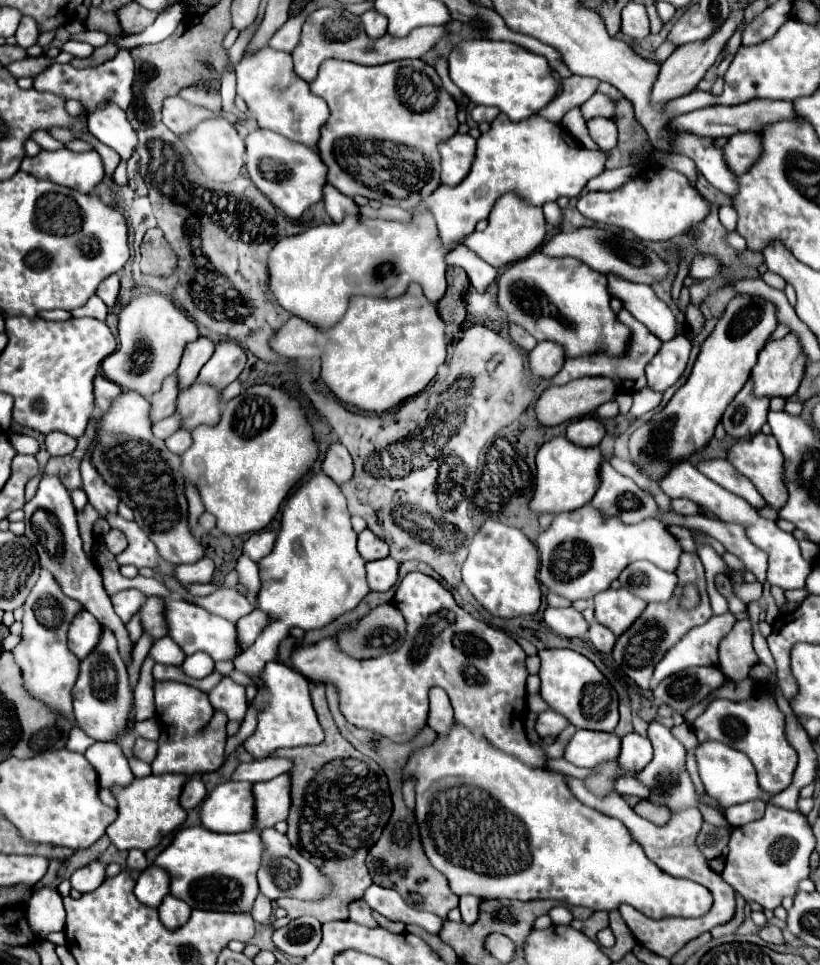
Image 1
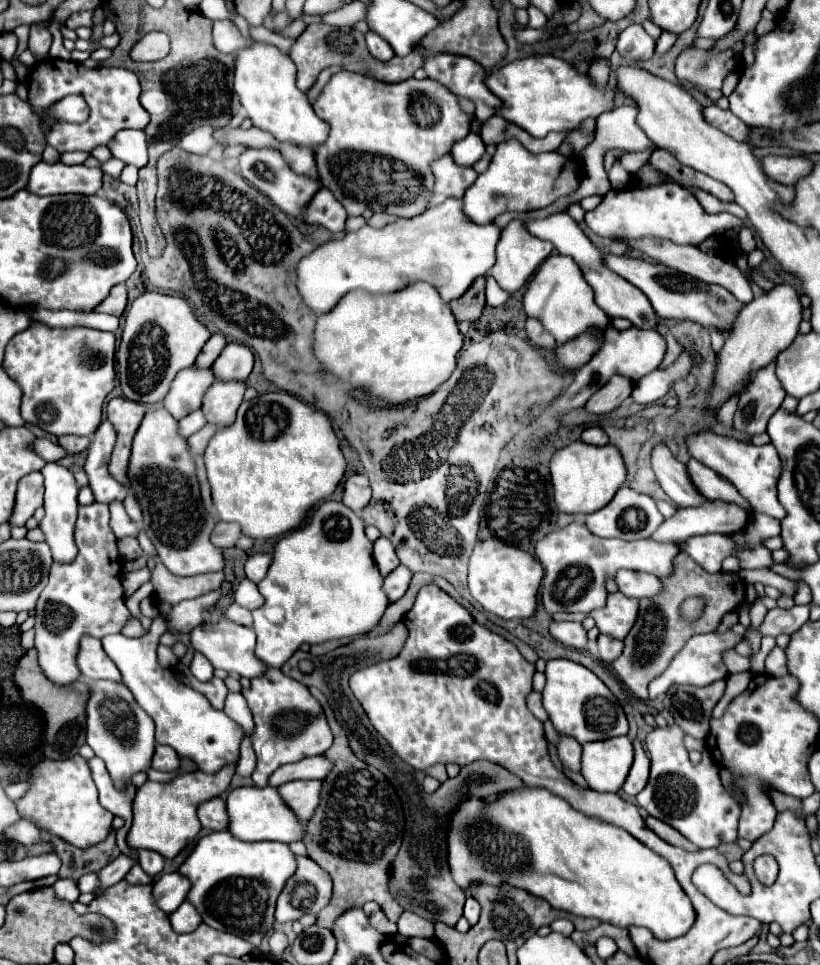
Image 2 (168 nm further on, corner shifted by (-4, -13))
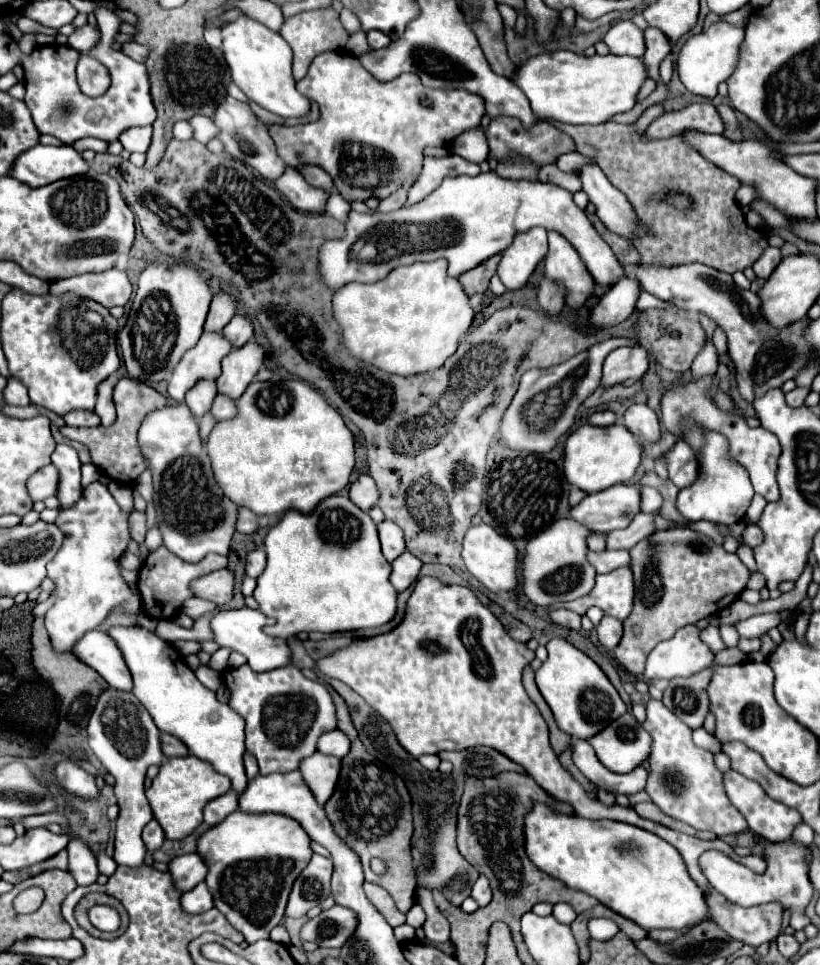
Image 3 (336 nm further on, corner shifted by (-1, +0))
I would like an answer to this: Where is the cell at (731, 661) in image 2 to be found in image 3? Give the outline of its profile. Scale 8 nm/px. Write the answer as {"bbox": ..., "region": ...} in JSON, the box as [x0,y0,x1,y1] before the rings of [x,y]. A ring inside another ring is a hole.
{"bbox":[701,626,725,652],"region":[[[707,626],[707,628],[701,632],[701,640],[705,640],[707,646],[709,646],[713,652],[725,650],[725,642],[721,640],[721,634],[719,634],[719,628],[717,628],[717,626]]]}

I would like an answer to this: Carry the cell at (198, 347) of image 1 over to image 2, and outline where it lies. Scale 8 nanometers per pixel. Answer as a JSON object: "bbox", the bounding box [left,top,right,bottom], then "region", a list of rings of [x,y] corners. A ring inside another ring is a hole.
{"bbox":[196,335,228,367],"region":[[[212,335],[208,339],[208,343],[202,347],[198,359],[196,359],[196,365],[198,367],[212,367],[212,363],[216,361],[216,357],[222,353],[222,349],[226,347],[228,341],[224,341],[224,335]]]}

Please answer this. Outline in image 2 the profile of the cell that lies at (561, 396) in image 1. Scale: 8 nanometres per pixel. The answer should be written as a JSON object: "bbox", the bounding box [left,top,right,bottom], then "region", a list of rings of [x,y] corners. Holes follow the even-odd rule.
{"bbox":[586,375,634,413],"region":[[[614,375],[602,389],[598,389],[590,401],[586,403],[586,411],[590,413],[610,413],[612,409],[620,407],[624,399],[630,397],[634,383],[628,381],[624,375]]]}

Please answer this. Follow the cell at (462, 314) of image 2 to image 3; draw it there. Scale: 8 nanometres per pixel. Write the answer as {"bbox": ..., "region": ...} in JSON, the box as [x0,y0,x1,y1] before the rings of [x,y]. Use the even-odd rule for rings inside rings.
{"bbox":[459,254,501,296],"region":[[[501,254],[491,256],[489,260],[485,260],[483,264],[479,264],[477,268],[473,268],[473,270],[469,270],[469,272],[465,272],[465,274],[459,276],[459,282],[461,282],[461,286],[463,286],[463,290],[465,290],[467,296],[481,294],[481,292],[487,290],[489,278],[495,274],[499,260],[501,260]]]}

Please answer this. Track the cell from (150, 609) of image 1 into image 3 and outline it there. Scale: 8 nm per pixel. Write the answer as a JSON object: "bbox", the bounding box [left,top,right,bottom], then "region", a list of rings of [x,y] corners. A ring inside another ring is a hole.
{"bbox":[189,568,235,606],"region":[[[223,568],[193,580],[189,588],[195,598],[203,598],[203,600],[215,602],[217,606],[225,606],[233,598],[233,586],[235,586],[233,572]]]}

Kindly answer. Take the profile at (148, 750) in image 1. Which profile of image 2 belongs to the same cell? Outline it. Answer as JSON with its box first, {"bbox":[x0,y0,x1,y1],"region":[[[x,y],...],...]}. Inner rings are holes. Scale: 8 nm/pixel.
{"bbox":[152,745,180,771],"region":[[[156,745],[156,753],[152,759],[152,769],[158,771],[178,771],[180,767],[180,757],[176,751],[172,751],[172,747],[168,745]]]}

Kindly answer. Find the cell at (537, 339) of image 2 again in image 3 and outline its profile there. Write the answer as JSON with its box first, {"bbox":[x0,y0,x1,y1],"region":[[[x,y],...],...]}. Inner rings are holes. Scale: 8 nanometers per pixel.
{"bbox":[537,280,563,316],"region":[[[541,280],[539,292],[537,292],[537,304],[547,316],[557,316],[563,308],[563,290],[561,290],[561,286],[557,286],[549,280]]]}

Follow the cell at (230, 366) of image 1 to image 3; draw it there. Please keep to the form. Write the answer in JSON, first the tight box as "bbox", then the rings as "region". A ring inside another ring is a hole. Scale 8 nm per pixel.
{"bbox":[223,316,253,348],"region":[[[233,316],[231,322],[223,330],[223,336],[231,342],[233,348],[239,348],[239,346],[245,346],[253,338],[253,326],[247,318]]]}

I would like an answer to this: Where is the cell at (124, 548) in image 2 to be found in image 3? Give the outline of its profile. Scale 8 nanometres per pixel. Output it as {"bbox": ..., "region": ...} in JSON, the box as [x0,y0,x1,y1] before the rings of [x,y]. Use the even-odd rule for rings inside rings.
{"bbox":[129,512,147,544],"region":[[[131,512],[131,516],[129,516],[129,532],[131,532],[131,538],[133,538],[137,544],[143,544],[145,532],[147,532],[145,514],[141,514],[141,512]]]}

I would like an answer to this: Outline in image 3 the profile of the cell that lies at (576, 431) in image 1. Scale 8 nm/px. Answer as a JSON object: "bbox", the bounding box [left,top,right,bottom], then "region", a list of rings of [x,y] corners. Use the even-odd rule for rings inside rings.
{"bbox":[589,410,617,426],"region":[[[605,410],[605,412],[595,412],[595,414],[589,416],[589,424],[591,424],[591,426],[611,426],[611,424],[615,424],[615,422],[617,422],[617,418],[615,418],[615,414],[609,412],[609,410]]]}

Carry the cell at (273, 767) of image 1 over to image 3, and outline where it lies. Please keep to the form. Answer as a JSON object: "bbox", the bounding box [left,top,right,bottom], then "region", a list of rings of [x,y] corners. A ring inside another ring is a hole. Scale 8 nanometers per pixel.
{"bbox":[317,730,349,758],"region":[[[341,730],[327,732],[327,734],[323,734],[323,736],[319,738],[319,742],[317,742],[317,752],[343,758],[343,756],[349,752],[349,738],[345,738],[345,734],[341,734]]]}

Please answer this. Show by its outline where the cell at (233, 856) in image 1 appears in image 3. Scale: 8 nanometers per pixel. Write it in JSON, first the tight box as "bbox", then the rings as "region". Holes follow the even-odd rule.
{"bbox":[197,810,311,944],"region":[[[235,810],[229,814],[225,820],[221,820],[217,826],[211,826],[201,838],[197,840],[197,854],[205,860],[207,864],[207,876],[205,884],[209,886],[213,894],[213,904],[215,908],[245,936],[249,944],[269,938],[271,928],[275,928],[281,918],[285,916],[285,902],[291,890],[293,880],[305,864],[311,858],[311,848],[309,848],[309,836],[297,822],[291,818],[285,818],[281,814],[241,814]]]}

